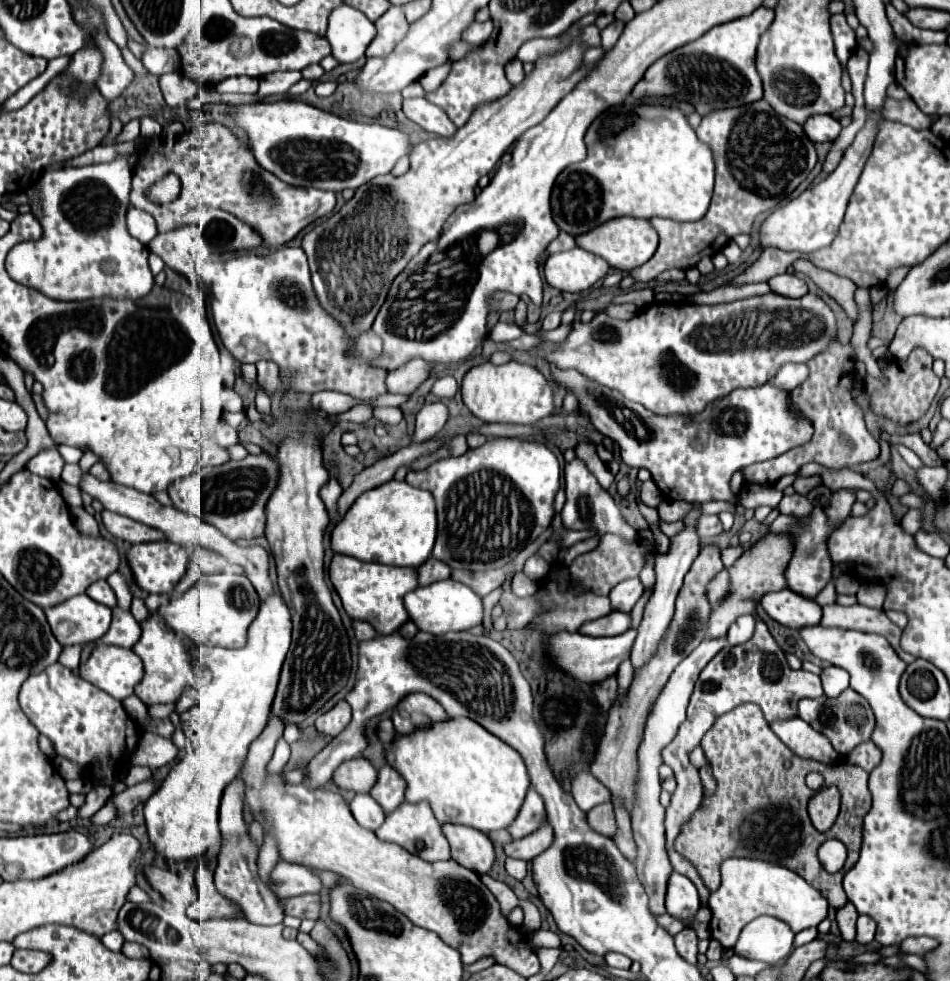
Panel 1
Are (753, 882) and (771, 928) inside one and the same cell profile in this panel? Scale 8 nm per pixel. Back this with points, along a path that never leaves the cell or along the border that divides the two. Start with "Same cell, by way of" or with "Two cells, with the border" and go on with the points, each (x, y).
Two cells, with the border (736, 945), (739, 935), (743, 932), (743, 927), (746, 927), (753, 919), (760, 916), (782, 919), (785, 923), (789, 924), (789, 927), (796, 934)

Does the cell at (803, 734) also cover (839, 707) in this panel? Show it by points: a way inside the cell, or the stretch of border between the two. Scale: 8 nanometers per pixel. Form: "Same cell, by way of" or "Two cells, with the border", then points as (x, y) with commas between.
Two cells, with the border (798, 716), (815, 731), (824, 735), (824, 738), (831, 742), (833, 749), (838, 751), (843, 757)

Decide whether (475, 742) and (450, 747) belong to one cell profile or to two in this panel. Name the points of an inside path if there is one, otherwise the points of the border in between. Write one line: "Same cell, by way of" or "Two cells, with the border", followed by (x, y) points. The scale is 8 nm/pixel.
Same cell, by way of (463, 748)

